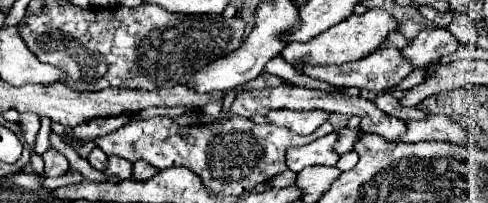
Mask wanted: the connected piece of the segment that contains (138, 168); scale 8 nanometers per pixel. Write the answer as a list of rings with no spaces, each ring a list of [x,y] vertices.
[[[134,161],[132,163],[132,179],[134,181],[148,181],[156,173],[158,173],[158,169],[154,165],[148,165],[148,161]]]

